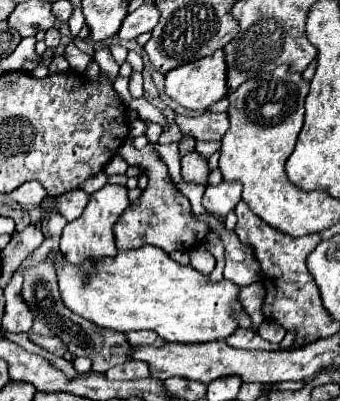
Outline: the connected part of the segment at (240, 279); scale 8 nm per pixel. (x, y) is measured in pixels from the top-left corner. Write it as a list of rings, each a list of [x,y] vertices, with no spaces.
[[[213,221],[211,229],[221,235],[221,241],[225,245],[225,259],[227,259],[225,279],[233,281],[239,287],[261,281],[261,265],[257,265],[257,257],[253,255],[253,249],[241,243],[233,231],[223,229],[219,221]]]

